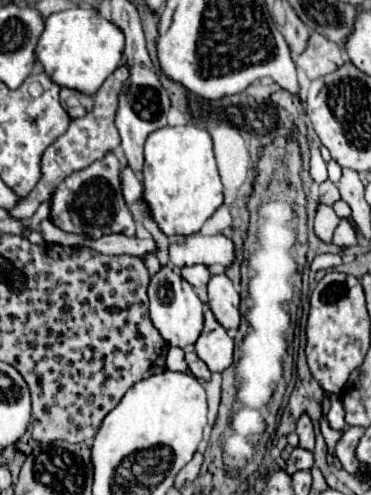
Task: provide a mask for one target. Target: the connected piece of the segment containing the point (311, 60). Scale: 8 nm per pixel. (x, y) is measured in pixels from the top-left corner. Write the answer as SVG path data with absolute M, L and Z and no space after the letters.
M311 32L309 46L299 56L297 66L307 74L309 80L315 80L329 72L335 72L335 68L341 68L345 64L345 60L347 58L345 58L343 50L335 42L323 38L317 32Z

